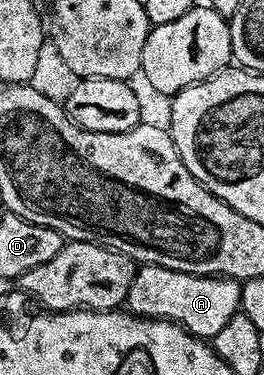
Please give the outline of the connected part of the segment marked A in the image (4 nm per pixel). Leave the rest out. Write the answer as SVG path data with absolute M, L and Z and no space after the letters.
M141 265L130 284L127 309L141 318L177 322L195 336L210 340L240 310L241 283L211 274L187 274L161 266Z

